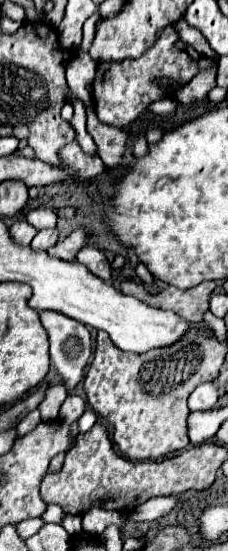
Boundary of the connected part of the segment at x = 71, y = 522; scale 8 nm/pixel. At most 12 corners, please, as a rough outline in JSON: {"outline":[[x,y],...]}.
{"outline":[[64,515],[60,525],[70,533],[78,535],[80,515]]}

